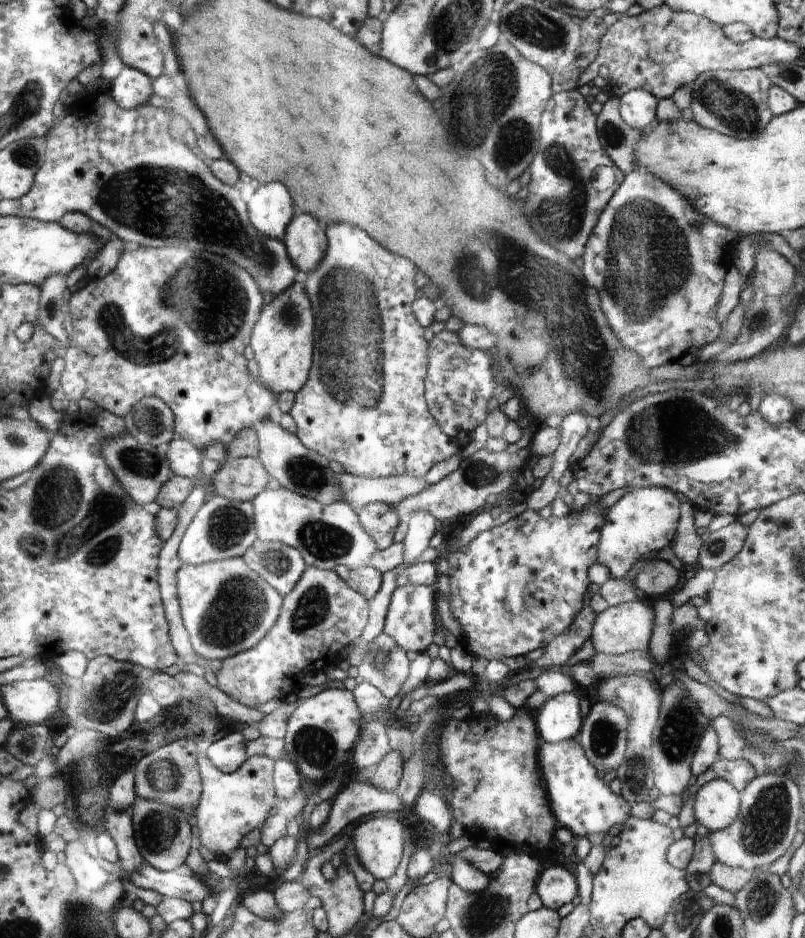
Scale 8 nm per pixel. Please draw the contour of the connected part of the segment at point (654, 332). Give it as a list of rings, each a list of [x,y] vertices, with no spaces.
[[[638,168],[625,177],[622,192],[610,200],[602,224],[594,228],[594,236],[590,236],[590,244],[586,244],[582,262],[586,282],[602,292],[602,308],[606,308],[606,316],[610,316],[610,328],[614,328],[614,334],[626,350],[642,356],[642,364],[652,368],[678,360],[684,352],[702,348],[720,337],[717,310],[724,278],[732,262],[728,260],[728,254],[724,256],[724,252],[720,252],[718,244],[734,244],[736,234],[714,222],[710,216],[696,212],[691,201],[660,178]]]

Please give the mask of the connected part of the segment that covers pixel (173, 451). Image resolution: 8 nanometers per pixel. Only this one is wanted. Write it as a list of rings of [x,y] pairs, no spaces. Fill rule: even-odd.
[[[176,438],[170,446],[170,464],[180,476],[200,476],[204,456],[197,446],[185,438]]]

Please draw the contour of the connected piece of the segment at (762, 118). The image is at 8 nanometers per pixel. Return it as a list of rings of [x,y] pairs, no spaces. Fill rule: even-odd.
[[[716,69],[699,75],[694,81],[691,108],[693,120],[704,128],[734,137],[751,139],[768,126],[773,114],[768,108],[768,91],[773,82],[760,69]]]

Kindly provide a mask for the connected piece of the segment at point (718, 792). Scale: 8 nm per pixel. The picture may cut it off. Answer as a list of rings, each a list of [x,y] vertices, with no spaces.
[[[714,779],[700,788],[694,800],[694,816],[709,832],[724,830],[741,812],[741,794],[729,781]]]

